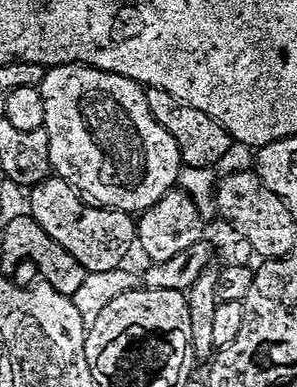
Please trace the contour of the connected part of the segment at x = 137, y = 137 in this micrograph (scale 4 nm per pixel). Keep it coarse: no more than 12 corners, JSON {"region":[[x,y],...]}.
{"region":[[43,70],[53,174],[141,213],[177,184],[143,84]]}

